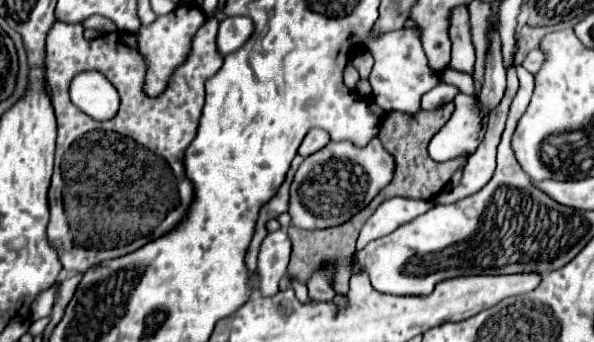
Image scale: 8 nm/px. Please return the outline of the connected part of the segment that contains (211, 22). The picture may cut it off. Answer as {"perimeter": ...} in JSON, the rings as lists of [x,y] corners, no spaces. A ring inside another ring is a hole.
{"perimeter":[[[207,18],[205,24],[195,32],[191,40],[189,56],[171,74],[167,88],[157,98],[149,98],[143,92],[147,62],[145,62],[145,56],[139,52],[135,34],[115,30],[115,32],[101,34],[93,40],[85,40],[81,24],[67,24],[67,22],[55,22],[51,30],[47,32],[47,40],[45,40],[47,82],[53,92],[51,102],[53,102],[57,126],[59,126],[54,171],[51,188],[49,188],[51,224],[47,232],[51,236],[49,240],[55,246],[65,270],[77,270],[85,274],[91,266],[131,254],[139,250],[141,246],[145,246],[147,242],[165,236],[187,218],[189,206],[195,200],[195,188],[193,188],[193,182],[185,176],[183,154],[187,146],[193,142],[193,138],[197,136],[197,126],[199,126],[203,98],[205,98],[205,82],[223,64],[223,58],[217,56],[217,48],[215,48],[215,28],[217,28],[217,18]],[[93,68],[101,70],[111,80],[111,84],[117,86],[121,96],[121,108],[117,116],[105,122],[93,120],[91,116],[75,108],[67,92],[69,82],[73,80],[75,74],[79,74],[81,70],[93,70]]]}

